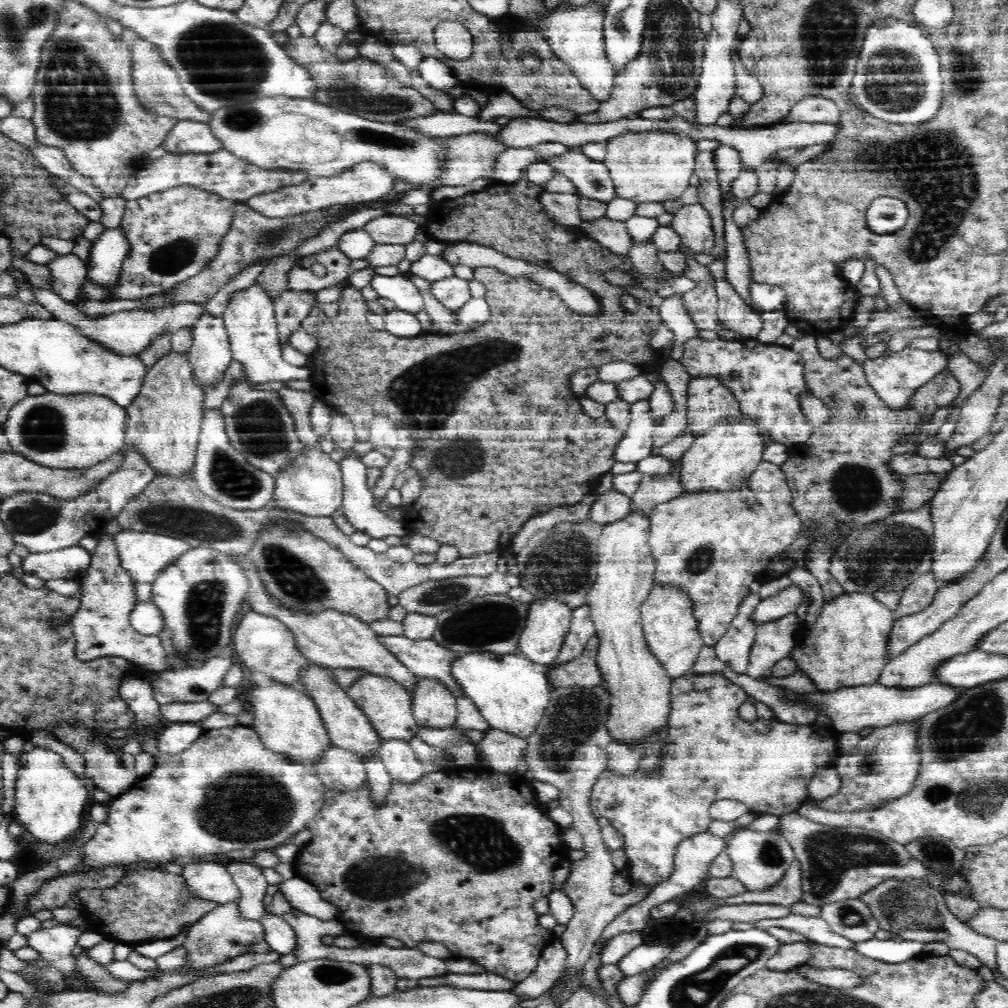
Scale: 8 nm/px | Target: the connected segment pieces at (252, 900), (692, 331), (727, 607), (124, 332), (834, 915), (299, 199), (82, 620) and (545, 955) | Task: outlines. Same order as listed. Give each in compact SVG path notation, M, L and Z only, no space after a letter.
M232 860L225 862L225 865L241 892L241 898L238 900L240 914L248 919L260 920L265 913L262 899L266 896L266 888L269 885L262 874L262 867L251 860Z
M674 294L664 298L659 308L662 324L674 335L674 343L669 358L677 359L683 354L684 343L690 338L699 337L699 328L695 327L693 320L683 308L681 294Z
M762 461L744 487L728 493L686 493L657 504L649 516L648 542L655 560L655 584L683 590L693 605L698 630L706 646L714 647L730 628L738 606L750 592L750 584L762 578L771 558L793 542L803 522L793 509L792 495L780 465Z
M24 280L24 283L33 292L35 300L52 313L53 318L70 323L76 329L80 329L81 334L88 335L88 338L92 339L93 342L100 343L101 346L108 347L108 350L111 350L113 354L119 355L142 355L142 352L161 334L174 334L174 331L180 329L193 330L199 315L205 312L204 305L186 302L182 307L183 310L178 305L166 305L155 312L143 312L141 309L124 310L92 318L78 310L74 303L66 302L60 298L58 293L36 288L28 280Z
M860 897L826 904L821 907L820 917L834 932L854 942L875 938L876 932L881 929L870 908L861 901Z
M362 161L335 175L309 176L298 185L288 185L278 190L252 196L246 204L269 218L286 218L336 206L346 202L367 202L384 198L393 189L394 178L380 162Z
M103 532L97 537L90 567L79 584L78 597L81 605L71 619L76 638L76 657L88 661L104 656L122 657L148 670L159 671L165 667L165 651L160 636L140 634L129 624L129 614L139 600L135 596L135 581L122 568L112 535Z
M560 940L548 945L540 957L535 973L521 980L511 990L518 993L520 1001L536 998L556 984L567 964L566 949Z

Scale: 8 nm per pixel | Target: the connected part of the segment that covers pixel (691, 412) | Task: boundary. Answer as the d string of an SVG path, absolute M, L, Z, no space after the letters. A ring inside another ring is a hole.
M697 377L688 384L687 430L700 437L720 422L732 421L741 414L740 405L728 388L713 377Z

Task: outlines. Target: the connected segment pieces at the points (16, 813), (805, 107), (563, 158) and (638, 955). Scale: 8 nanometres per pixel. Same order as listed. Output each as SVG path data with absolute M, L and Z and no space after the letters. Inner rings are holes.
M36 747L32 752L22 754L12 818L30 831L35 839L50 844L76 835L80 831L80 819L88 802L86 785L76 775L65 765L63 756L49 748Z
M812 96L803 98L791 106L791 111L776 124L790 124L796 122L823 122L824 124L836 124L840 120L840 109L835 101Z
M578 149L548 157L545 163L569 178L581 197L604 203L616 197L615 187L609 178L608 167L603 161L588 158Z
M664 943L658 945L640 945L616 964L624 976L635 975L651 970L656 964L672 952L673 947Z

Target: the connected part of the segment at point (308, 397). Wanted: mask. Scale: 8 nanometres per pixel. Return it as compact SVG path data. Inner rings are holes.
M290 388L277 390L281 404L292 415L295 431L304 446L318 446L318 434L314 432L310 418L310 407L316 401L311 391L300 391Z

